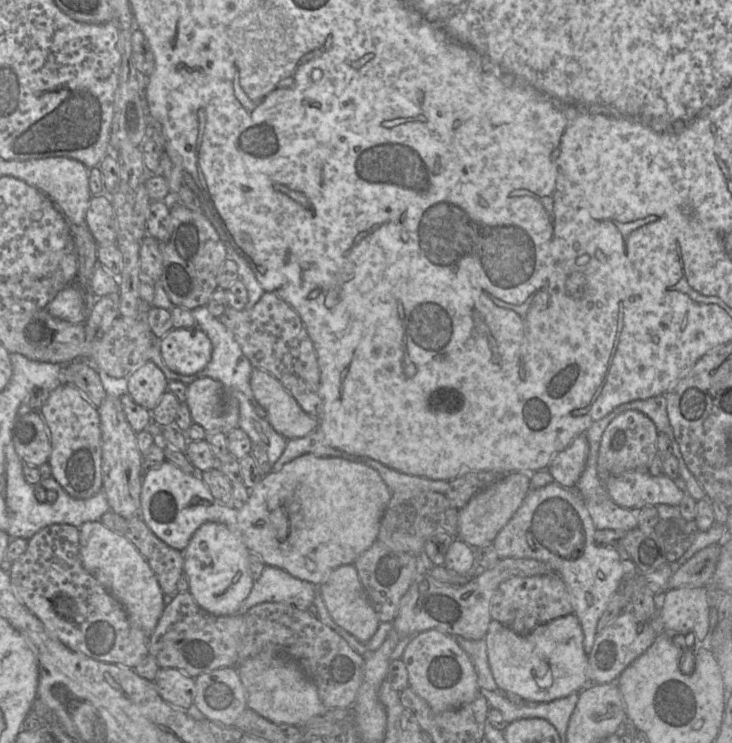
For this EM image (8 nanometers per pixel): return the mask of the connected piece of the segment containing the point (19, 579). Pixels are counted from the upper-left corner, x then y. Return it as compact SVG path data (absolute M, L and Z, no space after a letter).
M52 524L41 529L28 540L24 554L12 563L9 575L13 590L25 607L72 651L133 669L149 655L150 636L133 623L122 604L84 569L80 557L79 528L70 524Z

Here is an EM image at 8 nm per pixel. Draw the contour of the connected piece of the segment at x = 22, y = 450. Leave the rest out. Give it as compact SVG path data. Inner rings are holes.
M39 411L17 416L12 429L14 449L24 465L39 467L51 455L46 423Z

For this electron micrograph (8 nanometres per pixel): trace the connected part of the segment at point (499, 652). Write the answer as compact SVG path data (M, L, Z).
M568 614L536 627L528 634L519 634L492 619L485 636L489 665L498 690L526 703L550 702L579 692L589 682L589 657L584 649L584 634L578 617Z

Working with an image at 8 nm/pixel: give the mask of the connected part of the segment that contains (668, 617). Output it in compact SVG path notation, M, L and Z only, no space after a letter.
M680 587L669 589L659 597L659 613L664 631L693 632L699 641L709 633L710 607L706 587Z

